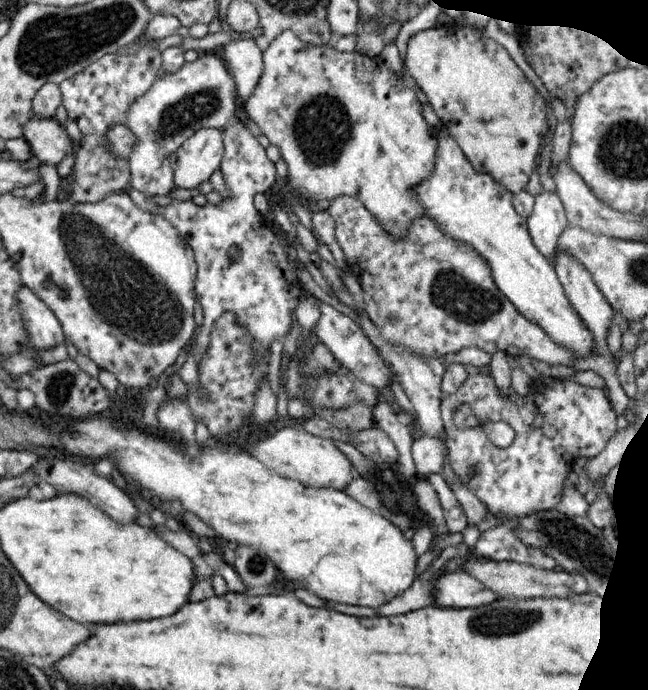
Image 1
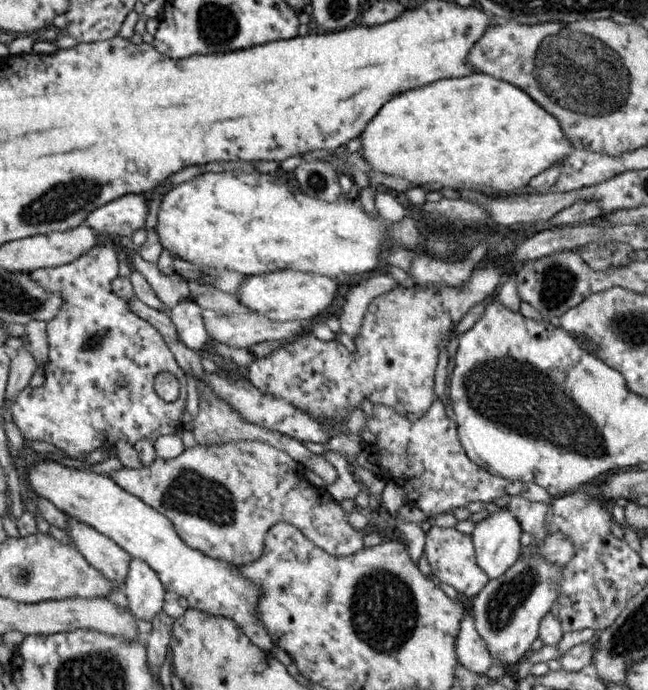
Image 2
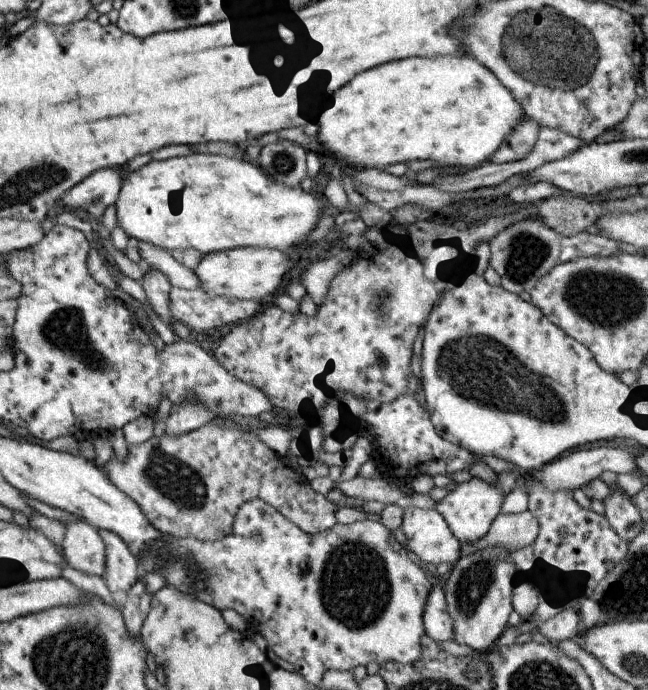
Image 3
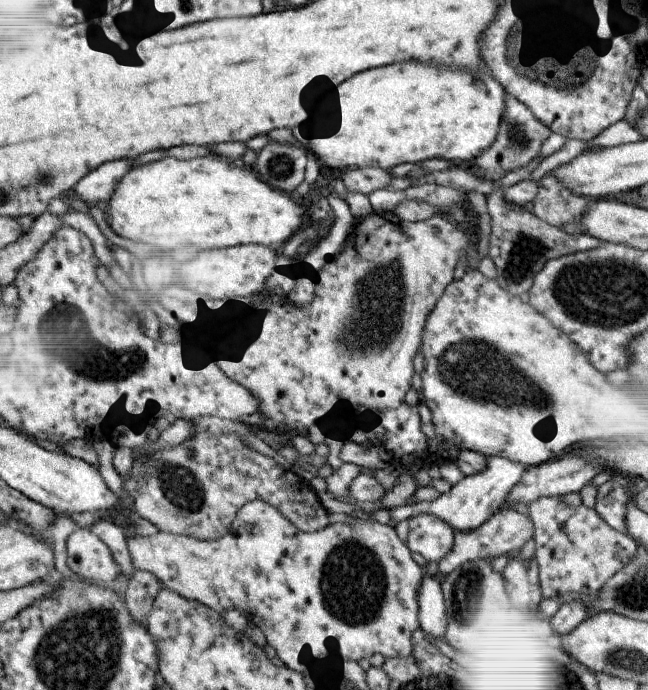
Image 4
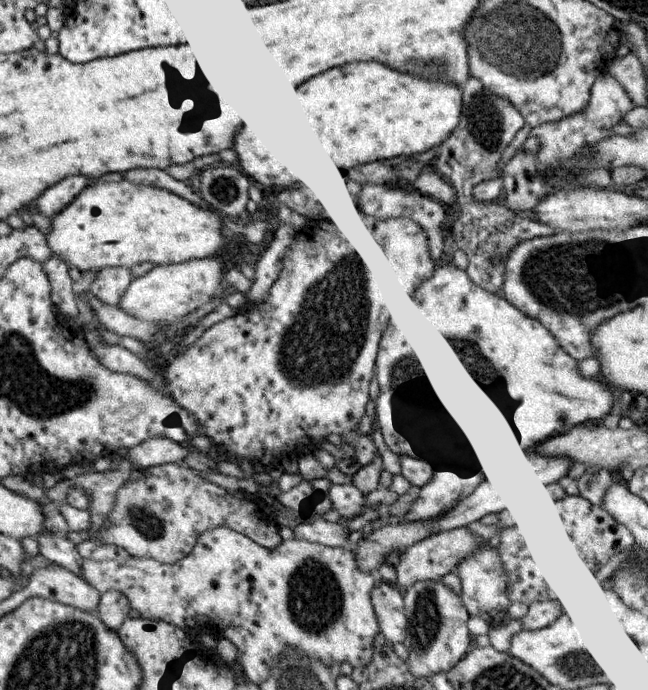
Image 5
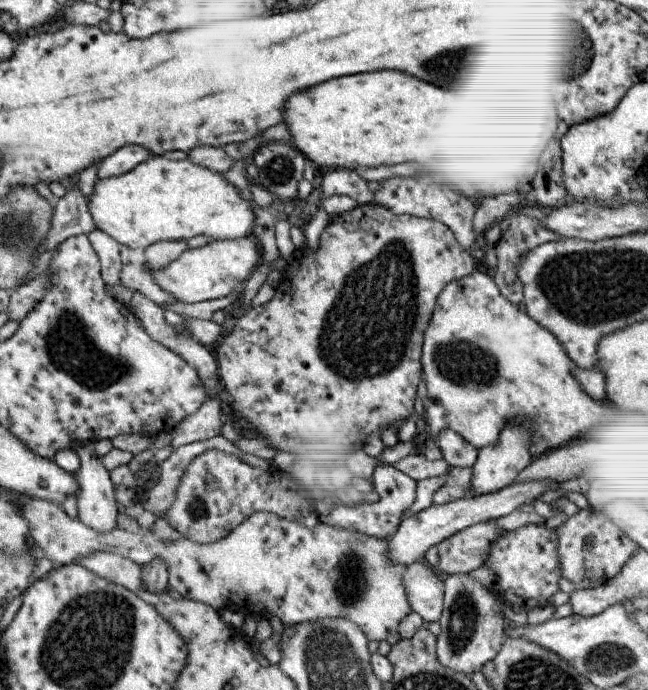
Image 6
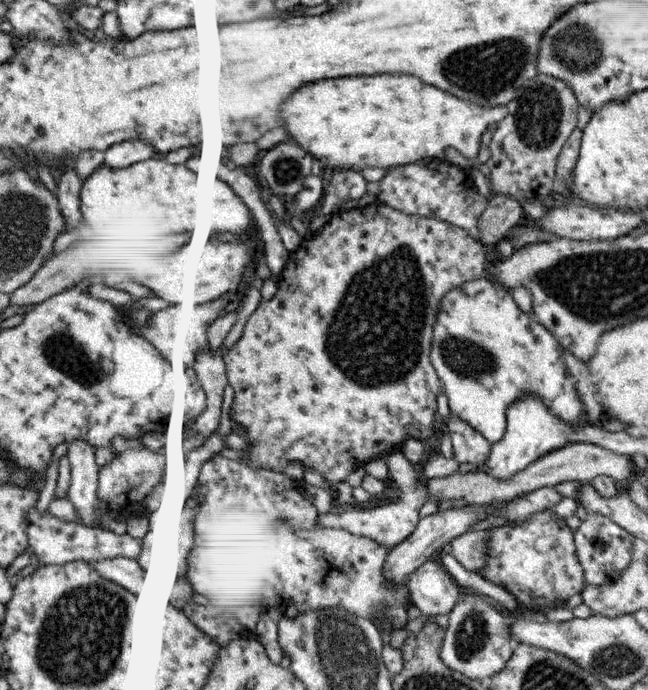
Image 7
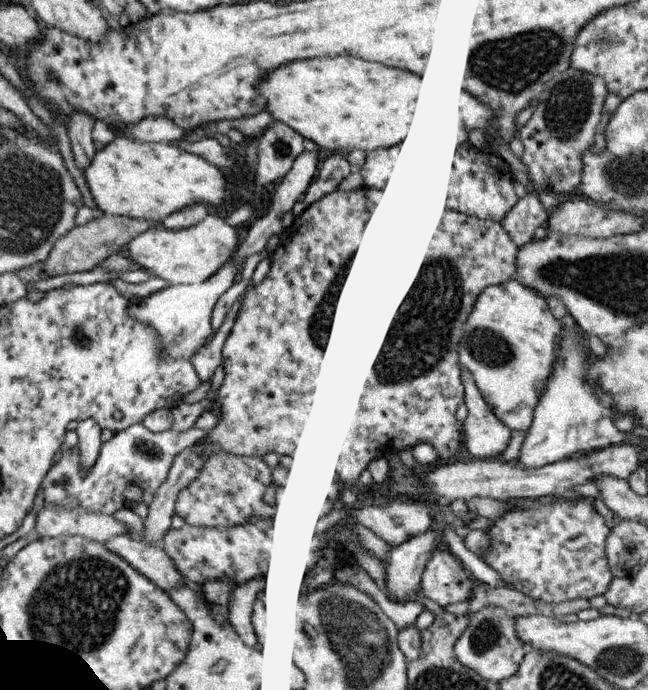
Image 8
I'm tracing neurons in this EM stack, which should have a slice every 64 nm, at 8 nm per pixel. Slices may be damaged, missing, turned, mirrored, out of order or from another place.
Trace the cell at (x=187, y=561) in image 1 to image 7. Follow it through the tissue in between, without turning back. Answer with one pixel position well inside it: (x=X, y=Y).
(x=358, y=122)

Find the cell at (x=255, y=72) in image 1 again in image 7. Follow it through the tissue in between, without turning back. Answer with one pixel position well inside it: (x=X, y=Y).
(x=431, y=588)

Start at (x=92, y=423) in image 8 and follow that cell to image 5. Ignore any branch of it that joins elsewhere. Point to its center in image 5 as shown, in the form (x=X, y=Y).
(x=55, y=546)

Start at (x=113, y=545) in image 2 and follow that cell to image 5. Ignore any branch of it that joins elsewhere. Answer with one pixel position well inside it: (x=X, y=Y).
(x=54, y=583)

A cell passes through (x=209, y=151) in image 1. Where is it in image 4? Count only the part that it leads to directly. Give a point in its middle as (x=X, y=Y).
(x=469, y=504)

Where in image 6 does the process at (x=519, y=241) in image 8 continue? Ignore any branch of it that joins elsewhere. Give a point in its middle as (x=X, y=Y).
(x=493, y=208)

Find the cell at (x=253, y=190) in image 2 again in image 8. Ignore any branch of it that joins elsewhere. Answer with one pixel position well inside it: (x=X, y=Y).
(x=130, y=180)

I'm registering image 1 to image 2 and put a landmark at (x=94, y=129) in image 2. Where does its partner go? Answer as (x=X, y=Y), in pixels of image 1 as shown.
(x=453, y=681)

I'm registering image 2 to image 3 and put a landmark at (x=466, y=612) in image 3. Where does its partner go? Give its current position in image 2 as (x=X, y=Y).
(x=491, y=636)

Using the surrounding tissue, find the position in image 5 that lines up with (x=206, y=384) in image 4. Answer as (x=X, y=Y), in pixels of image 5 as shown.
(x=157, y=408)

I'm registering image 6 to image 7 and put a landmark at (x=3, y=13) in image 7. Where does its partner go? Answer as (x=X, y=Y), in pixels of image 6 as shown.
(x=13, y=14)

